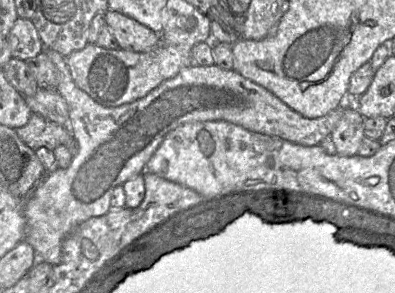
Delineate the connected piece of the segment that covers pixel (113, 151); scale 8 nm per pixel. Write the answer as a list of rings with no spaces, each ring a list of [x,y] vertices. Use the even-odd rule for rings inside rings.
[[[52,49],[43,51],[59,72],[57,91],[68,104],[68,127],[79,143],[79,152],[69,167],[47,173],[24,203],[23,240],[33,247],[38,260],[44,260],[53,266],[61,261],[63,240],[81,223],[109,212],[115,187],[142,174],[164,137],[178,126],[189,122],[223,120],[250,131],[277,136],[304,146],[314,146],[332,133],[352,101],[348,97],[328,114],[307,118],[235,70],[225,70],[215,64],[191,64],[146,96],[118,107],[106,107],[75,84],[66,57]]]

